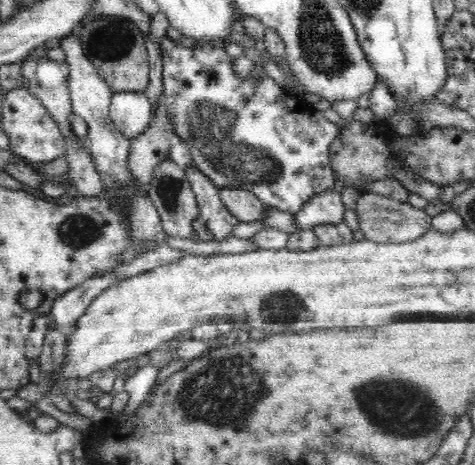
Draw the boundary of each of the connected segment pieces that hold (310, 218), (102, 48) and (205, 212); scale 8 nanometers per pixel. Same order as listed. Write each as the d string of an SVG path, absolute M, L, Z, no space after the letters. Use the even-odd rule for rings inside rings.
M328 190L310 198L294 213L296 226L302 231L318 225L338 224L344 221L345 206L338 190Z
M112 15L93 17L80 22L74 34L81 39L84 55L114 93L144 92L147 89L150 80L145 36L132 22Z
M192 161L190 168L185 170L191 189L196 195L198 207L200 207L200 224L213 236L215 241L223 241L228 238L232 228L238 224L238 218L228 212L226 205L219 197L219 190L204 173L200 173L196 164Z

